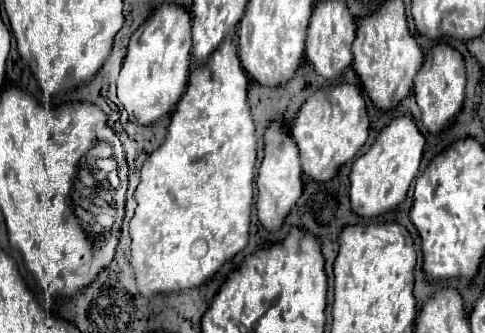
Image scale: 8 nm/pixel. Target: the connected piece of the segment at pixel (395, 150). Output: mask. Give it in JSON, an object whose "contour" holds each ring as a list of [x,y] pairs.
{"contour":[[[397,116],[381,128],[375,144],[355,160],[351,168],[351,210],[357,216],[379,216],[395,210],[407,196],[407,190],[417,176],[423,158],[425,138],[411,116]]]}

